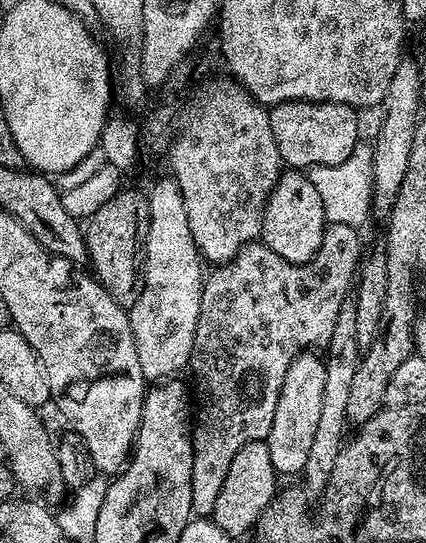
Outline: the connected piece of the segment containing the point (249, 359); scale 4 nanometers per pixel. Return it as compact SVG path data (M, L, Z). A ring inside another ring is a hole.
M328 224L325 238L321 242L321 250L308 264L290 264L281 258L281 254L273 254L269 246L262 242L252 242L244 245L242 249L228 263L220 263L215 273L208 275L203 282L201 294L201 314L197 318L197 334L193 338L193 354L189 365L190 371L195 371L195 384L199 387L197 392L197 411L193 416L193 478L191 479L191 514L195 518L210 518L213 506L217 506L217 498L221 495L221 486L225 486L225 474L229 474L229 462L237 455L241 446L249 446L249 442L266 441L269 430L273 426L273 410L277 410L277 398L281 394L281 386L285 382L285 374L296 356L308 350L326 349L327 343L333 338L333 328L337 326L337 318L341 314L341 306L349 298L353 285L357 280L357 271L361 263L359 252L360 229L344 224Z

